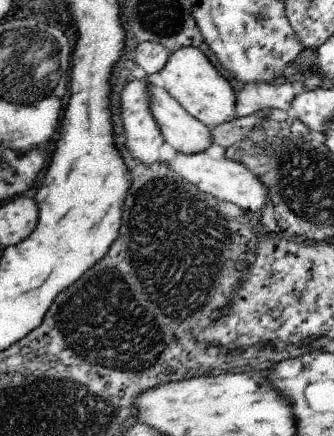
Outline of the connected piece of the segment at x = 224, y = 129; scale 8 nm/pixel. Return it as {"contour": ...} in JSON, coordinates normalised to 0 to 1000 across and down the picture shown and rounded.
{"contour":[[[787,248],[751,266],[734,266],[734,271],[704,271],[698,280],[680,280],[680,284],[650,284],[626,307],[632,307],[632,330],[638,335],[662,335],[662,339],[686,339],[686,335],[704,335],[716,330],[716,312],[740,312],[740,303],[763,289],[775,289],[787,280],[787,271],[805,261],[805,248]]]}

